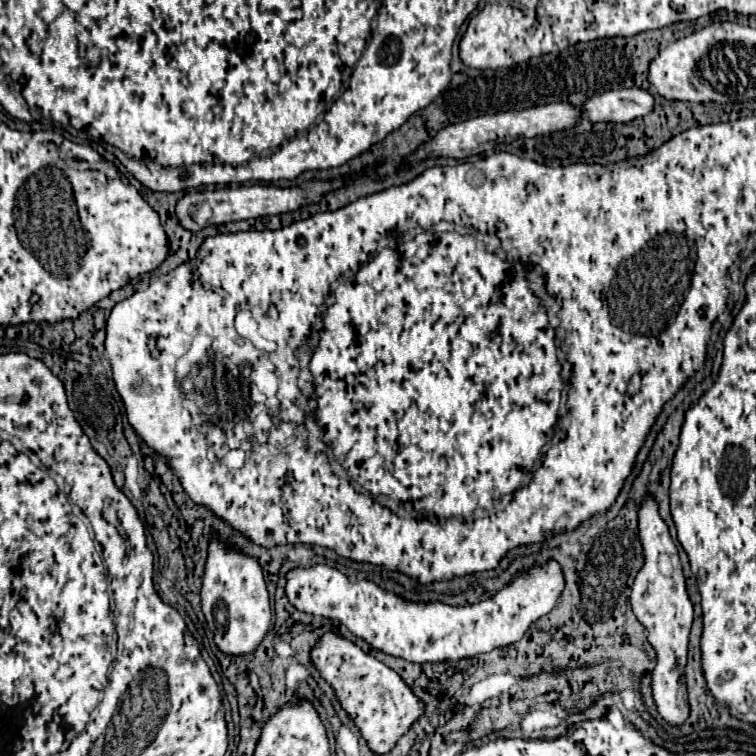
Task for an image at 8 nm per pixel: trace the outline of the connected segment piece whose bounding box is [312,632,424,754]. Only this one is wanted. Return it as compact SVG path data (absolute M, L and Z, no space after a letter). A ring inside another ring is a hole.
M326 632L322 636L318 646L312 650L312 660L318 666L322 678L332 684L342 708L354 718L362 736L368 740L368 746L376 754L390 752L398 738L408 732L412 722L416 722L416 718L424 712L422 702L392 668L374 656L364 654L354 642L344 640L334 632Z

